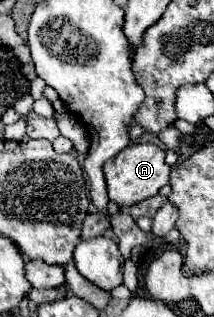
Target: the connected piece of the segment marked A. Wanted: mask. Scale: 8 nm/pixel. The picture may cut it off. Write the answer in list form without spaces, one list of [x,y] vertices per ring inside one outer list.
[[[131,143],[127,149],[111,157],[111,161],[105,161],[103,171],[109,199],[113,199],[117,205],[133,205],[157,195],[157,191],[169,183],[171,175],[171,167],[165,163],[165,149],[155,143]]]

